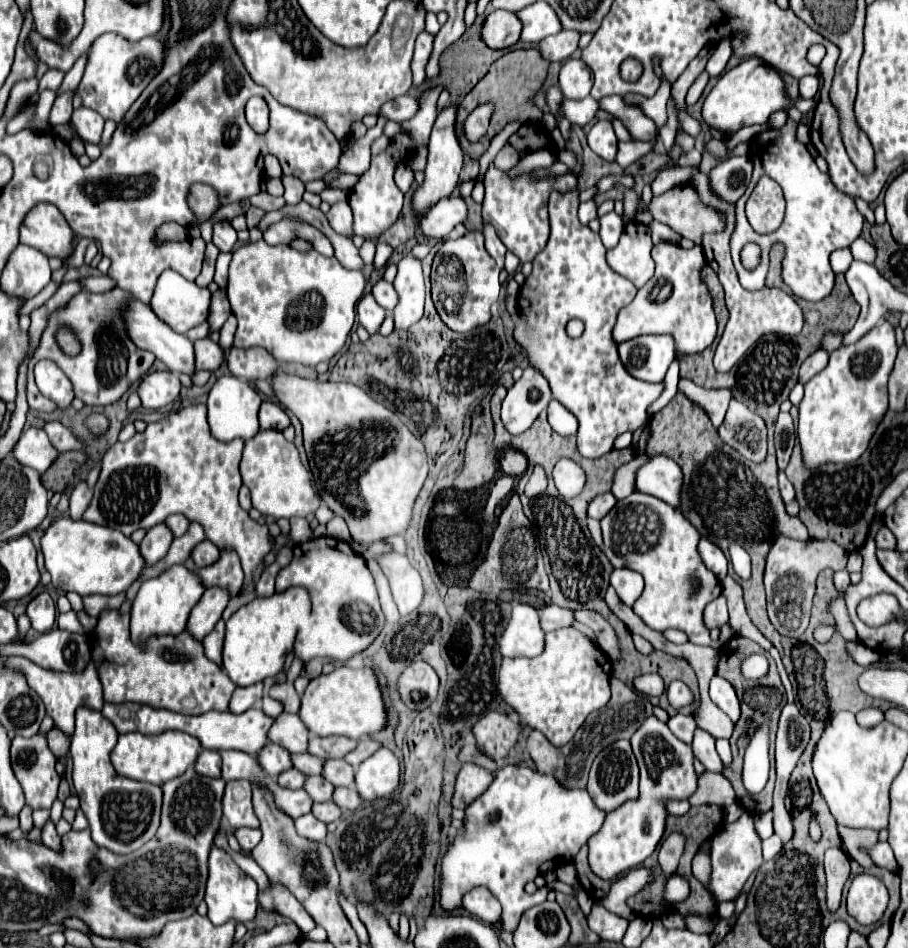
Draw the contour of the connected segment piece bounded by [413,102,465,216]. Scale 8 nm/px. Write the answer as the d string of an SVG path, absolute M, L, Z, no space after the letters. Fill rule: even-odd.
M459 102L447 104L437 114L437 120L433 124L431 140L429 140L429 160L427 160L427 168L425 168L425 182L413 194L413 210L415 210L417 216L421 216L423 212L427 212L427 208L431 208L433 204L437 204L437 200L449 196L453 192L453 188L457 186L457 182L459 182L459 172L461 172L461 166L463 166L465 152L463 152L463 148L461 148L461 144L457 140L457 134L455 134L457 108L459 108Z

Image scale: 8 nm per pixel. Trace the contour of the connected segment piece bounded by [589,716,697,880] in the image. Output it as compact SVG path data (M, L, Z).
M649 716L641 724L641 728L631 736L631 746L641 768L641 800L625 802L621 808L613 810L605 818L601 832L591 836L589 840L591 870L605 880L611 880L617 874L639 866L645 858L653 854L653 850L663 838L667 818L661 798L687 800L697 788L697 774L693 770L693 750L689 744L675 738L665 722L657 720L655 716Z

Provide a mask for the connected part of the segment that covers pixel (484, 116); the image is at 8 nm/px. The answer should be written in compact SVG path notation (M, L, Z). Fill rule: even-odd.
M489 104L479 106L471 112L471 116L465 120L465 136L471 142L477 142L481 136L485 136L487 126L489 126L489 116L491 116L491 108Z

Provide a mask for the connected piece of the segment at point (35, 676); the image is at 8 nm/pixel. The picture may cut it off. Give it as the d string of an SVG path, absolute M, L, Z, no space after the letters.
M9 656L5 662L5 668L11 668L13 672L21 672L27 680L27 686L33 688L39 698L45 704L47 716L53 718L55 728L59 728L63 734L67 734L71 738L73 734L73 726L75 726L75 710L77 708L93 708L93 710L101 710L103 708L103 692L101 692L101 682L97 676L97 670L93 666L93 662L89 662L89 666L85 668L85 672L81 676L77 676L75 672L65 674L65 672L49 672L37 664L33 664L31 660L23 658L23 656Z

